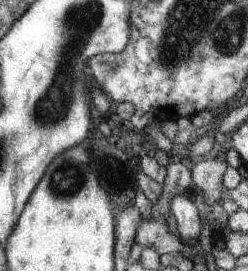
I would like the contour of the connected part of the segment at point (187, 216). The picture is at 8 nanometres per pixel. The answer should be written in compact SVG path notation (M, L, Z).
M178 193L170 201L170 211L176 220L178 237L186 244L190 240L198 240L202 231L202 223L196 205L186 195Z

